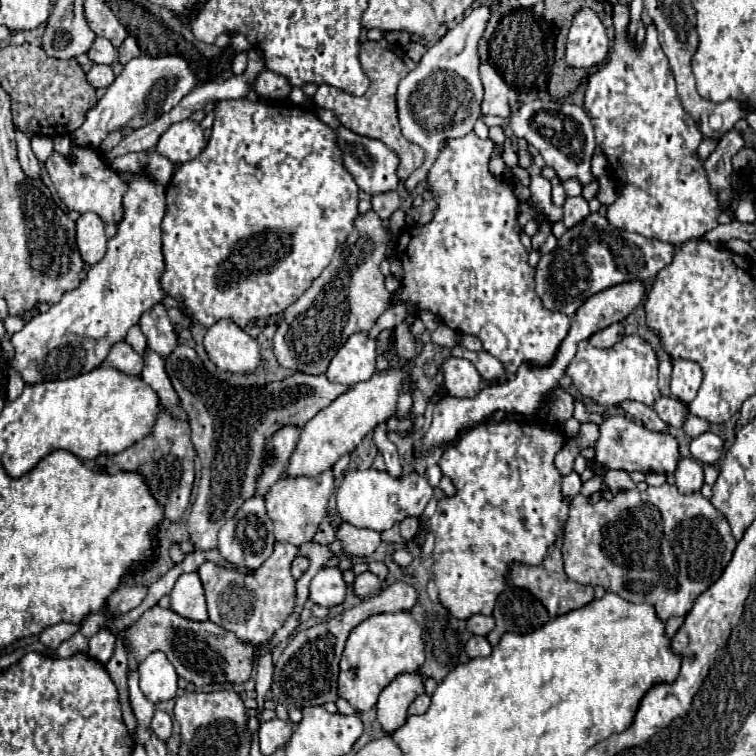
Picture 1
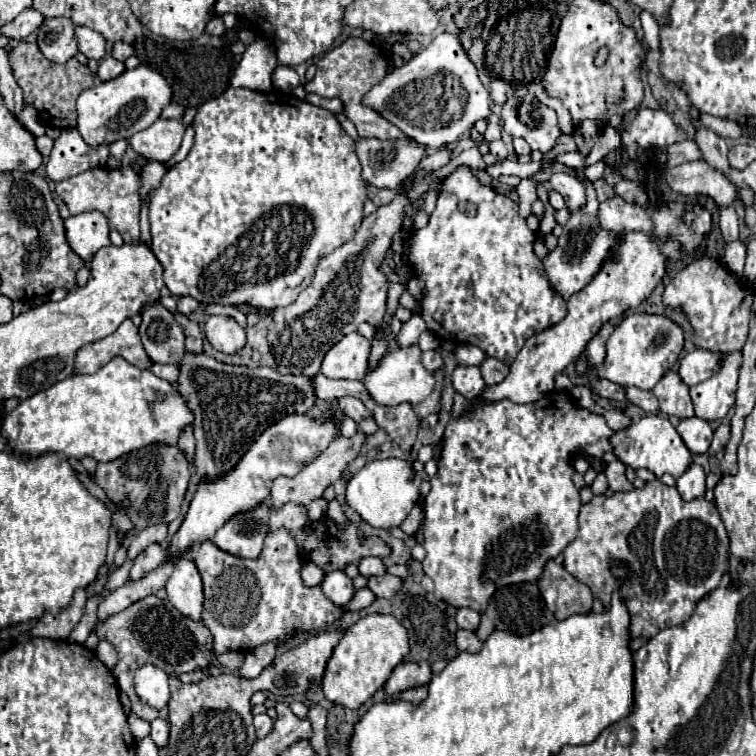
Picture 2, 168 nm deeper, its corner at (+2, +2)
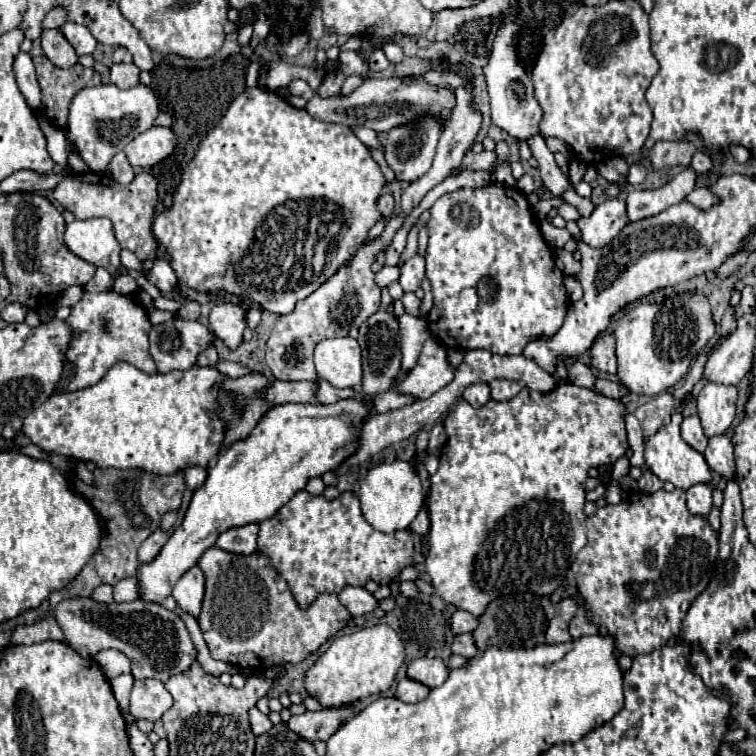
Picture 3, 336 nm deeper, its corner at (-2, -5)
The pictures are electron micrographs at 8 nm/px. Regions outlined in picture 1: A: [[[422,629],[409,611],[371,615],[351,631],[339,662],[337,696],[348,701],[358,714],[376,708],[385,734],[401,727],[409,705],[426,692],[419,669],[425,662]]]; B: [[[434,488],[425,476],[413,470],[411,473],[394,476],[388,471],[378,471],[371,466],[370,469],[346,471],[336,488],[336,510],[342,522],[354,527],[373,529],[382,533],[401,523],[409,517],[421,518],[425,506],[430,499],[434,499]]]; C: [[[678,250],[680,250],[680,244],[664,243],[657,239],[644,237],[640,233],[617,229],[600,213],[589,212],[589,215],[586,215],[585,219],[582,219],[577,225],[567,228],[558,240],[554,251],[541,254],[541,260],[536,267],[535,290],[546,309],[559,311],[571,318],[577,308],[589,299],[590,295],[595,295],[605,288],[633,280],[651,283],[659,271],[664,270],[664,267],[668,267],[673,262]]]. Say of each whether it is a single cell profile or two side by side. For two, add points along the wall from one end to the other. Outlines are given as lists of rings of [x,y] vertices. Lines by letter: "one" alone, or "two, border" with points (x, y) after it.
A: two, border (418, 672), (400, 672), (378, 694), (375, 703), (376, 707)
B: one
C: one

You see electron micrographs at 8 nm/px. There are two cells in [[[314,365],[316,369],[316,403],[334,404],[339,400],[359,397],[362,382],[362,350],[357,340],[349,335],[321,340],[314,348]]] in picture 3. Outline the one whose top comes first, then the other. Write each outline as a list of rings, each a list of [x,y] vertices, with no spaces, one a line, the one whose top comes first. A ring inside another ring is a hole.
[[[349,335],[321,340],[314,348],[316,375],[337,388],[360,389],[362,350]]]
[[[318,376],[316,379],[318,385],[318,392],[316,392],[316,403],[319,404],[334,404],[339,400],[346,400],[347,398],[359,397],[359,390],[354,388],[337,388],[332,386],[327,380],[324,380],[322,376]]]

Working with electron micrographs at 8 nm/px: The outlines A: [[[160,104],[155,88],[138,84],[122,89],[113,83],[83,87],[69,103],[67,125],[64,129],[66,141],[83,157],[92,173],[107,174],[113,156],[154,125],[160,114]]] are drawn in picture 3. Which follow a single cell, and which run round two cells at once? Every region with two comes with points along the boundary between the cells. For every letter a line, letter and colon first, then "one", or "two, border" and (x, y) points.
A: one

